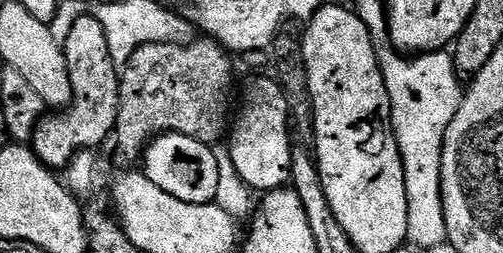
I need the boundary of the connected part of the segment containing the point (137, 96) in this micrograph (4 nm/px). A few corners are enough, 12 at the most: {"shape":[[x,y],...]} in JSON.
{"shape":[[154,42],[122,67],[113,142],[228,133],[232,55]]}

